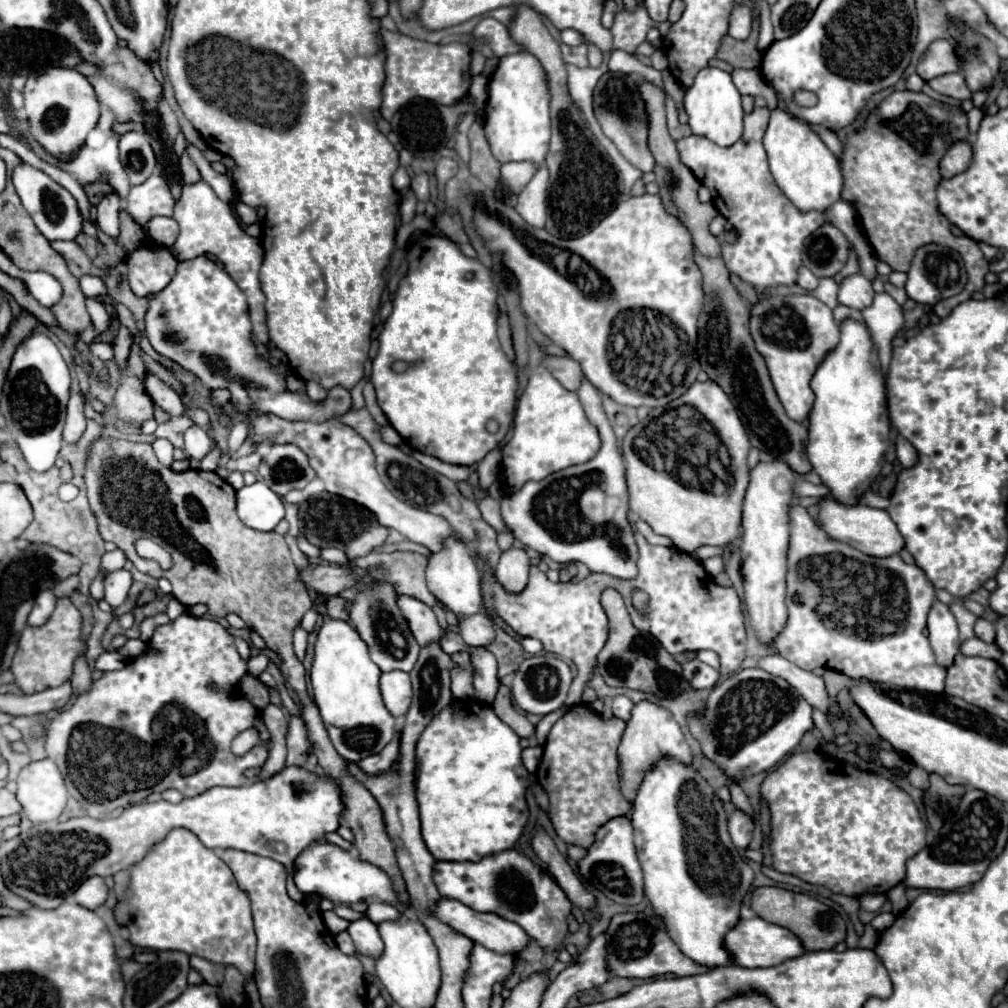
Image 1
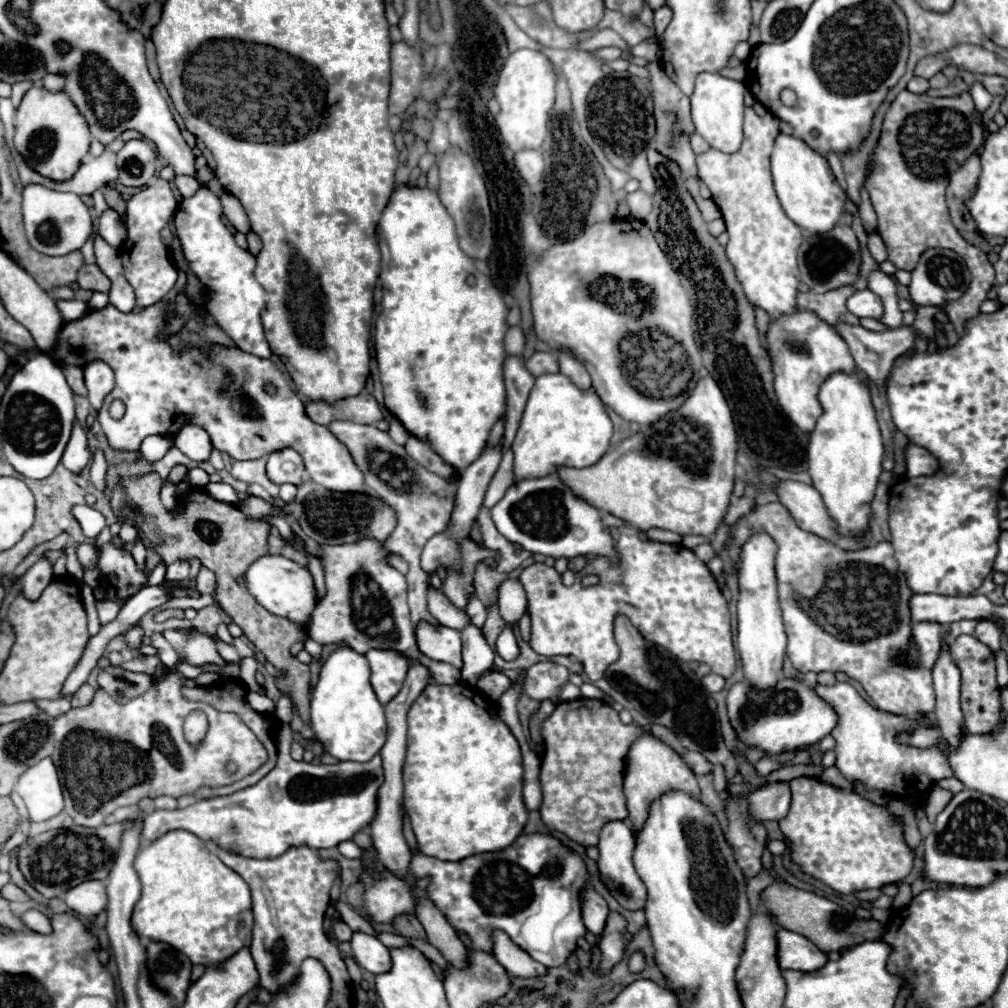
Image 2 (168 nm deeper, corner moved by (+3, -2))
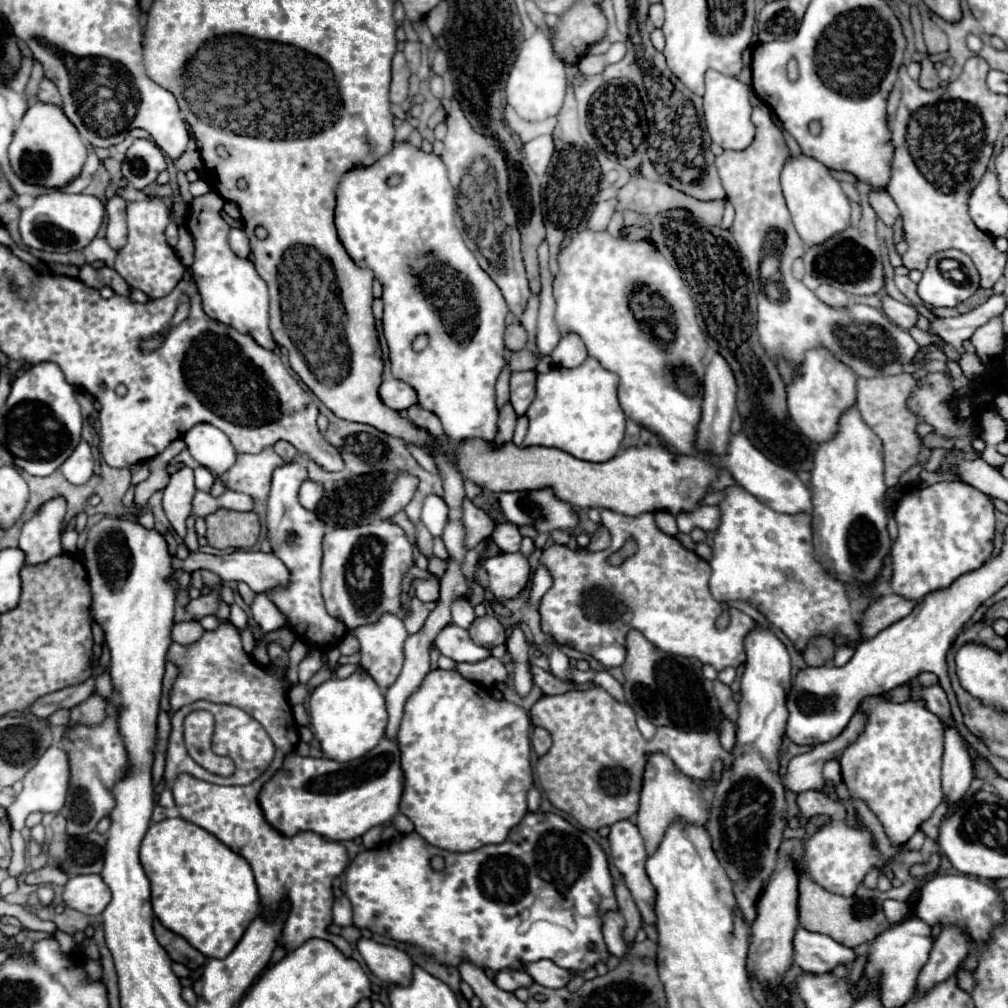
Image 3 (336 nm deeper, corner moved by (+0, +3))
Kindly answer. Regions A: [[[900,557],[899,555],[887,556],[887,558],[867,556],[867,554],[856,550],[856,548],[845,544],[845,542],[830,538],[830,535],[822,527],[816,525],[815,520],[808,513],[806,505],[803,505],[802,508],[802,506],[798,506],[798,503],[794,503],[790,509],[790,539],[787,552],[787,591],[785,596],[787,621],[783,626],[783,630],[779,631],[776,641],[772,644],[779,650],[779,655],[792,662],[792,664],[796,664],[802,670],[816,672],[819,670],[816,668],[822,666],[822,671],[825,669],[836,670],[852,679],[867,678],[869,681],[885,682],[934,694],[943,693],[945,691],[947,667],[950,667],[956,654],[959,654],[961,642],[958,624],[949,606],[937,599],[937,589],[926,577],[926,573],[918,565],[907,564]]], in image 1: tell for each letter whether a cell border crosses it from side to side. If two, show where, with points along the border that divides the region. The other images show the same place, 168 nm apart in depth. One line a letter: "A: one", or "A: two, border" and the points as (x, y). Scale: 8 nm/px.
A: two, border (936, 599), (927, 611), (925, 633), (935, 658), (946, 667)

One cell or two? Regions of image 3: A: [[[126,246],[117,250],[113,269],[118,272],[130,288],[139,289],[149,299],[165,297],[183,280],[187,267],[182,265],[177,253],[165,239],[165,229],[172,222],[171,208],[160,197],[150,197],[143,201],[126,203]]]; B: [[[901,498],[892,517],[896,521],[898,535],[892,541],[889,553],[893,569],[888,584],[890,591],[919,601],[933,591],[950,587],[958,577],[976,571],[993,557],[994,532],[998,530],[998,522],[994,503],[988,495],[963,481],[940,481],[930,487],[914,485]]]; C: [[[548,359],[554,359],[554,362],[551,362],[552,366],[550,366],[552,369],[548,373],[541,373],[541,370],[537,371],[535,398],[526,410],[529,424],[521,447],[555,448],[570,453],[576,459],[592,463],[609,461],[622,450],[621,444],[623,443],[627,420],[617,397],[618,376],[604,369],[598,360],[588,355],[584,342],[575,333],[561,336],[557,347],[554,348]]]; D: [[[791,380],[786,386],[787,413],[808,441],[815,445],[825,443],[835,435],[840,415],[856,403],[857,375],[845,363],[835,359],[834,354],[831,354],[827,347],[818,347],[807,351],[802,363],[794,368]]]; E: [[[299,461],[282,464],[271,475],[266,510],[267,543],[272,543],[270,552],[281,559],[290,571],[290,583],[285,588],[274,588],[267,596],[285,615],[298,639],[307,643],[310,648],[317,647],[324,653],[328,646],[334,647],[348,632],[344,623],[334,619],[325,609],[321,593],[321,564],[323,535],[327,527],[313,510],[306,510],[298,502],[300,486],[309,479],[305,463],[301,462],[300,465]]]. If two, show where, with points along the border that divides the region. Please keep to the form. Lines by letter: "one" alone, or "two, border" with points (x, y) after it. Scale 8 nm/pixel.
A: one
B: one
C: two, border (588, 355), (577, 366), (564, 367), (552, 365)
D: one
E: one

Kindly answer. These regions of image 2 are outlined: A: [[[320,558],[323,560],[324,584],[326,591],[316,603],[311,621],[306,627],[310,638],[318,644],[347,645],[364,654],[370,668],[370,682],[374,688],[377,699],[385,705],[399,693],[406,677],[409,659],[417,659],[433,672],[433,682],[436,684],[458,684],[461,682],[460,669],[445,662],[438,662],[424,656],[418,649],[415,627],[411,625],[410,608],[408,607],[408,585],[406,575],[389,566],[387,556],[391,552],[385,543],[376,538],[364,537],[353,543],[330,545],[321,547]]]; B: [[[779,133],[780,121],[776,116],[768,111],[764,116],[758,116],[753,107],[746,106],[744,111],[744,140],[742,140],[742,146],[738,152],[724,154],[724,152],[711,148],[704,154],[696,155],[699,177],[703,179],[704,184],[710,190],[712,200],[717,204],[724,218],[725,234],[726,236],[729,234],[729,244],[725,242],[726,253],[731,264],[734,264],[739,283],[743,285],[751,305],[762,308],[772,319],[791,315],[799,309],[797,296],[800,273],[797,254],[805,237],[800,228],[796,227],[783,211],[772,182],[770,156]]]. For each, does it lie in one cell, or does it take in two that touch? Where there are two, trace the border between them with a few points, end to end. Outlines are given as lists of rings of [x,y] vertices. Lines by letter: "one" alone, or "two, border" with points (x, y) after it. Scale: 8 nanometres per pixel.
A: two, border (364, 655), (372, 647), (394, 648), (408, 659)
B: one

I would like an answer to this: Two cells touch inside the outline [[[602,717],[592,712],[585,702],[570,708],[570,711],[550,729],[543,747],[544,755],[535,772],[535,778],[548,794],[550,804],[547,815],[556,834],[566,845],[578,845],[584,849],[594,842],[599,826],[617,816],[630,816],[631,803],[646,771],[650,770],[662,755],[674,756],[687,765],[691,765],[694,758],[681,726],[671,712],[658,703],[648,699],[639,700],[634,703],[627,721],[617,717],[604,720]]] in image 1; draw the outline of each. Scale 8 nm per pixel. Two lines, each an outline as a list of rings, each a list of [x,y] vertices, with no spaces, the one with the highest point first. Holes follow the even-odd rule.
[[[648,699],[639,700],[632,707],[630,718],[626,721],[626,727],[617,748],[619,784],[622,794],[628,802],[634,801],[646,771],[650,770],[650,767],[662,755],[674,756],[687,765],[691,765],[694,758],[681,726],[678,725],[671,712],[666,707],[659,706],[658,703]]]
[[[585,702],[570,708],[570,711],[550,729],[543,747],[544,755],[537,764],[538,769],[535,772],[535,778],[548,794],[550,804],[547,815],[556,834],[566,845],[578,845],[584,849],[594,842],[599,826],[603,826],[608,820],[617,816],[630,816],[632,809],[631,802],[628,802],[622,794],[618,776],[617,748],[626,721],[617,717],[604,720],[602,717],[592,712]]]

